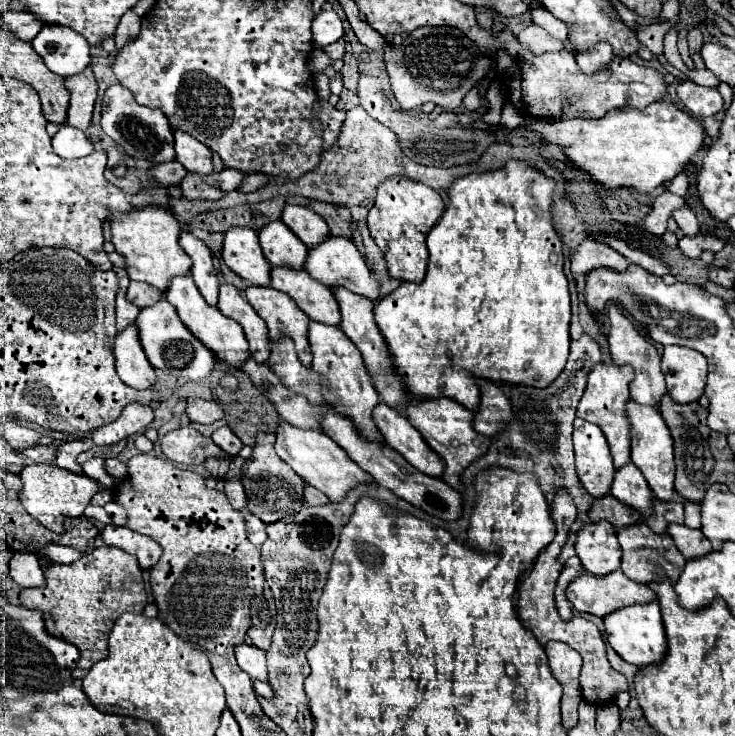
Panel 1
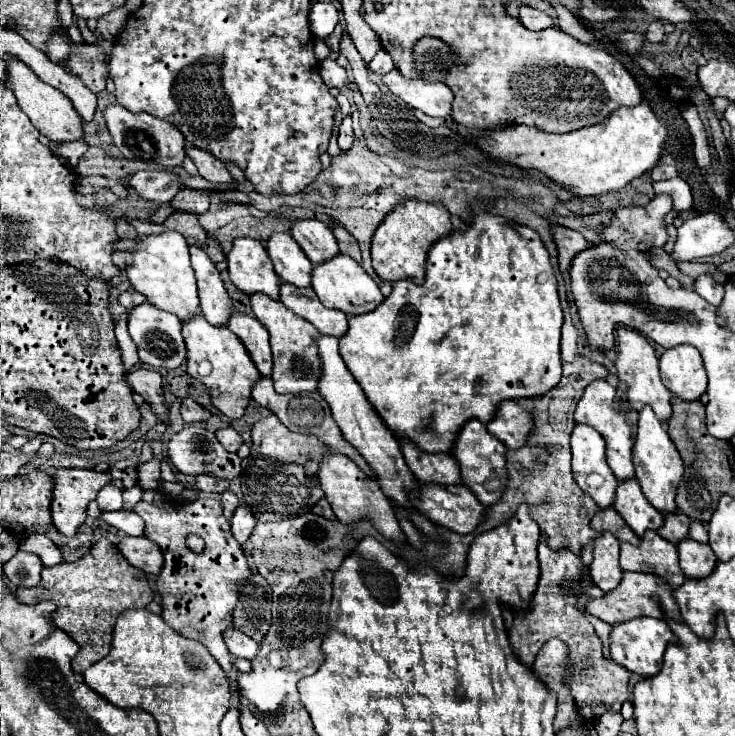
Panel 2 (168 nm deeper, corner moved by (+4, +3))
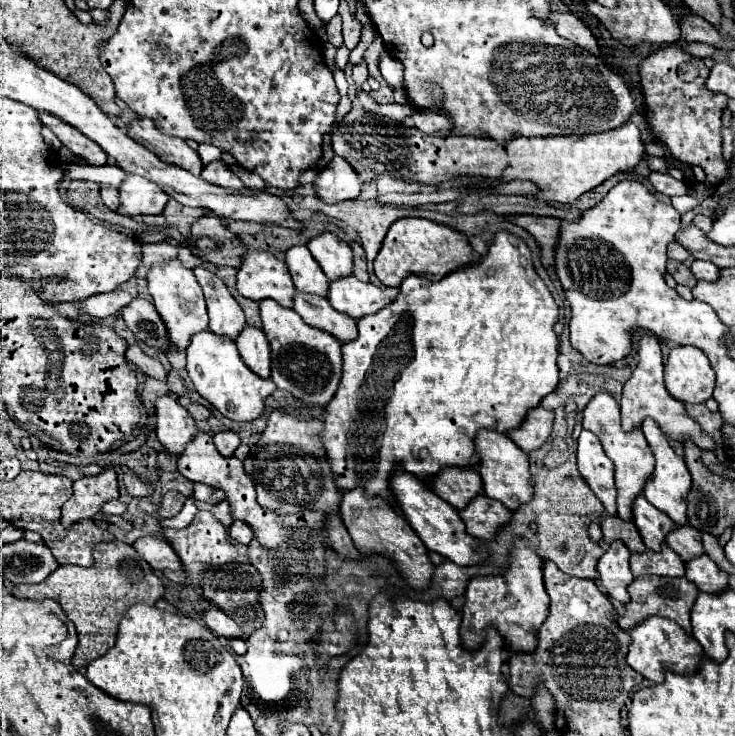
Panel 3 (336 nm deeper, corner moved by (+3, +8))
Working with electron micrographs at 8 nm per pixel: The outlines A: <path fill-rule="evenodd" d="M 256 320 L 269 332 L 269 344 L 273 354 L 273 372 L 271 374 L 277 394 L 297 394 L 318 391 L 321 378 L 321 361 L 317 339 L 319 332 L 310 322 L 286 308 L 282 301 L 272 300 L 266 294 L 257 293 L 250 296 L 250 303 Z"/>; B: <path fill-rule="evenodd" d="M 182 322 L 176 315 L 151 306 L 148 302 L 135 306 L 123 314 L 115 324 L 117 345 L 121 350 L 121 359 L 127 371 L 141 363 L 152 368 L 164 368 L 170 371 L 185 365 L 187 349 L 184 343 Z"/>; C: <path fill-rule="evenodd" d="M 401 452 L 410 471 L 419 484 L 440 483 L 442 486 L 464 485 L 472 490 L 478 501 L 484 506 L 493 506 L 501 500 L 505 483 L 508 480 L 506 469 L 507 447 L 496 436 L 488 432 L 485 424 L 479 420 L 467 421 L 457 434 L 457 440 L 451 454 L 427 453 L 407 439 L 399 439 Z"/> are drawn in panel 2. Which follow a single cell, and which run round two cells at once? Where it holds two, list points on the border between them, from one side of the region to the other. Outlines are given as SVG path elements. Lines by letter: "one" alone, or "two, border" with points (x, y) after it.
A: one
B: two, border (127, 313), (126, 329), (135, 344), (136, 353), (141, 362)
C: two, border (451, 454), (459, 466), (460, 480), (463, 484)

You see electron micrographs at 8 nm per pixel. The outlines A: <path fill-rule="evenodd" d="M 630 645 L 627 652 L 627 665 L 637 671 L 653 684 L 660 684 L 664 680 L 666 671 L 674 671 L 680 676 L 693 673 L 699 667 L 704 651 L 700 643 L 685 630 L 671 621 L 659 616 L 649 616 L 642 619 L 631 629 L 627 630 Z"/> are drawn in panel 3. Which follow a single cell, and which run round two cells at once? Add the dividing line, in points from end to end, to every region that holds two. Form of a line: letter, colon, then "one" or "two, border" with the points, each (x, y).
A: one

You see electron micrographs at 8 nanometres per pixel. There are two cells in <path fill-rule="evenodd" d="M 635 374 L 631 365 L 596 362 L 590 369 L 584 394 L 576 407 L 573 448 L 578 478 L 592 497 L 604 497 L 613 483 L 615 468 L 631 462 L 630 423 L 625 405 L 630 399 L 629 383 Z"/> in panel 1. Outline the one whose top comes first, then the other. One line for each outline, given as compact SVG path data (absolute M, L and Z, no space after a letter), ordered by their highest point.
M596 362L590 369L584 394L576 407L577 418L600 427L610 448L614 468L631 462L630 423L626 418L625 405L630 399L629 383L635 374L631 365Z
M575 418L573 448L578 478L592 497L604 497L613 483L615 468L606 436L598 425Z

